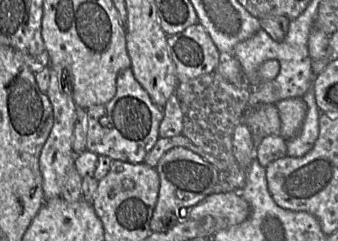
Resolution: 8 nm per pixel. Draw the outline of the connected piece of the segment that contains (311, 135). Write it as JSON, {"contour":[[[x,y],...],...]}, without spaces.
{"contour":[[[309,88],[302,97],[307,111],[302,128],[297,136],[286,141],[287,156],[302,157],[314,146],[319,135],[320,111],[315,102],[314,89]]]}

